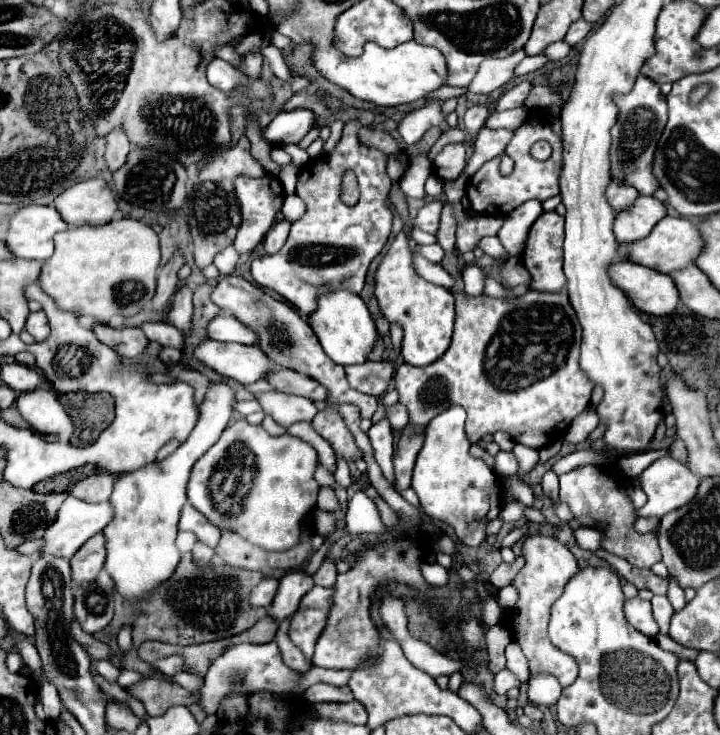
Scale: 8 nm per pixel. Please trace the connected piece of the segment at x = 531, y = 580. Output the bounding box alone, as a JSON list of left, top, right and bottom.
[508,534,578,686]

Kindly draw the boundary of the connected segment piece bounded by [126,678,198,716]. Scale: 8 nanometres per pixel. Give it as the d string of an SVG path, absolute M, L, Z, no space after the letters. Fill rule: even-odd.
M142 678L140 682L126 688L128 694L140 700L148 712L148 716L162 716L170 706L182 704L190 706L198 702L198 692L190 694L180 684L158 678Z

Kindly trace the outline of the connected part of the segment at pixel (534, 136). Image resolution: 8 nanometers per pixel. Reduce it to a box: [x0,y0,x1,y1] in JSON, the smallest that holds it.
[466,122,562,215]

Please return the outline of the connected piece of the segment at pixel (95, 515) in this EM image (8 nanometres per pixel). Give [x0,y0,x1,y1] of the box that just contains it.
[40,496,114,558]

